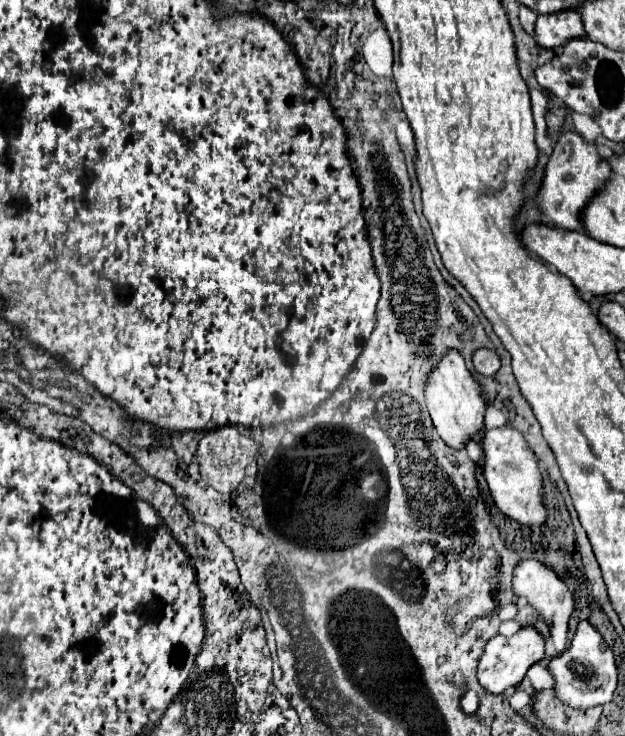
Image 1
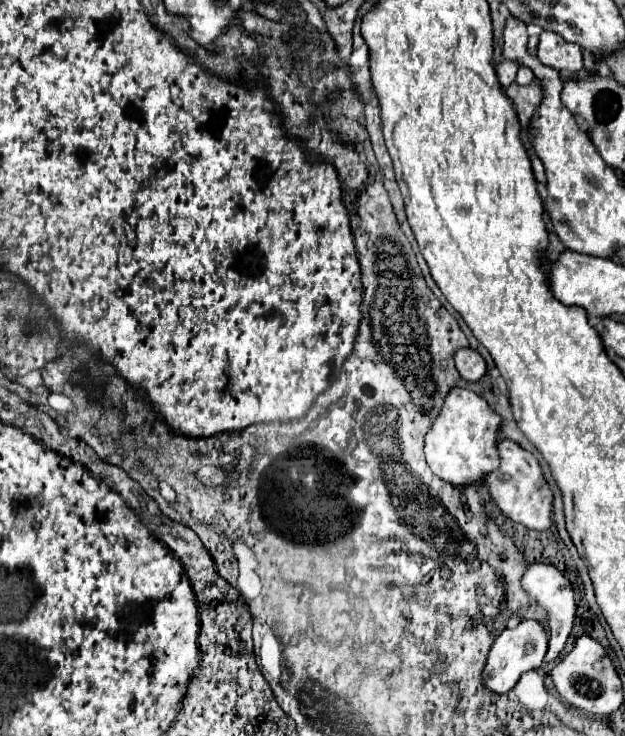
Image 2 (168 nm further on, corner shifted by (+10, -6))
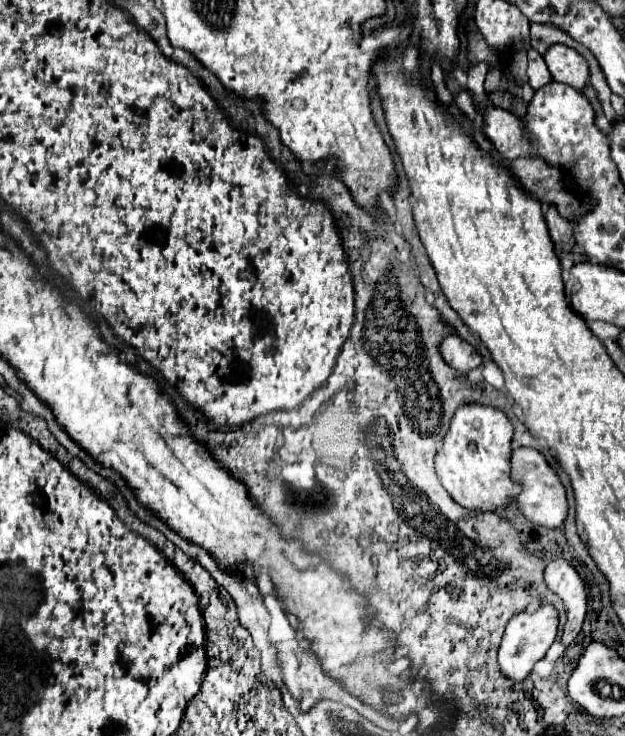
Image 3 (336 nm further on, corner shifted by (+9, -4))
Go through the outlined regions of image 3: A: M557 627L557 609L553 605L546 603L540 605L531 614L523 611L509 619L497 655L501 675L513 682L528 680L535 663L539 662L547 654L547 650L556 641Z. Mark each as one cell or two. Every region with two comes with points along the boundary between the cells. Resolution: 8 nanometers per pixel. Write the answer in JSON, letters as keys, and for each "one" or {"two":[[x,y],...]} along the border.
{"A":"one"}

